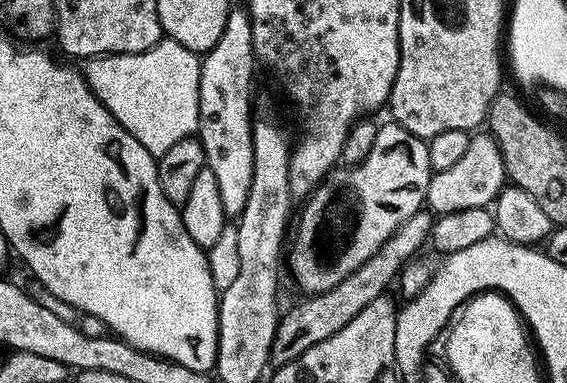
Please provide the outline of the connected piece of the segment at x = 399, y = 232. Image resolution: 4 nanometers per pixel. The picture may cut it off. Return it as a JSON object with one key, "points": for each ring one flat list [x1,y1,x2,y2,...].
{"points":[[428,211,411,215,410,219,406,219,396,228,390,235,390,239,384,241,381,249,362,268,351,274,353,277,346,279,344,277,338,285,329,288,327,290,329,293,322,294,317,301,312,297,304,297,293,309,286,310,285,308,277,323,271,364,276,367,290,364,294,359,298,359,298,355,302,355,302,351,310,351,310,347,314,347,314,343,322,343,322,339,338,332,347,321,354,319,354,315,358,315,358,311,362,311,362,307,366,307,366,303,385,296,387,289,384,288,399,275,400,268,423,245,429,244,433,220,433,214]]}

